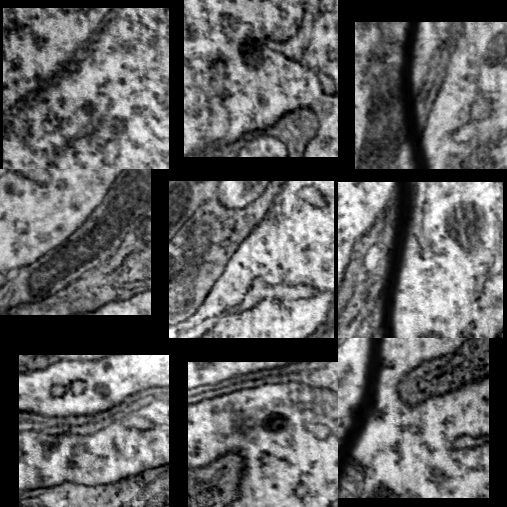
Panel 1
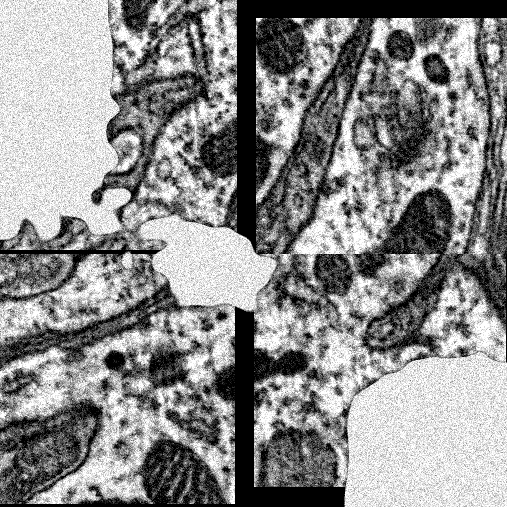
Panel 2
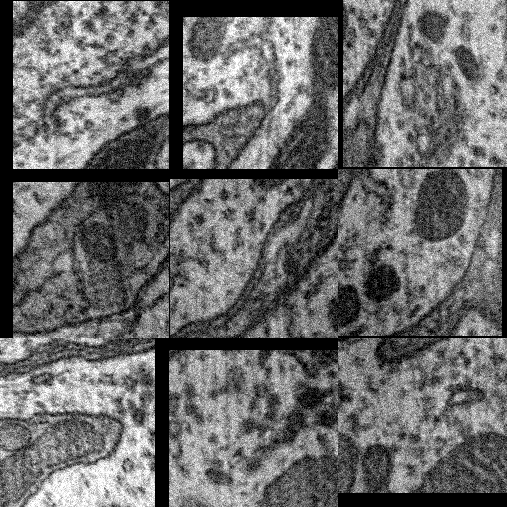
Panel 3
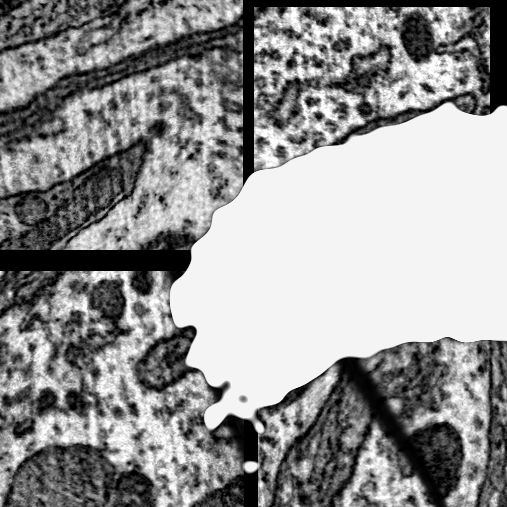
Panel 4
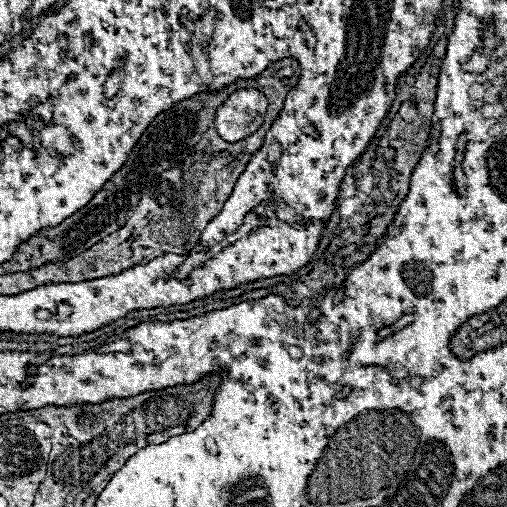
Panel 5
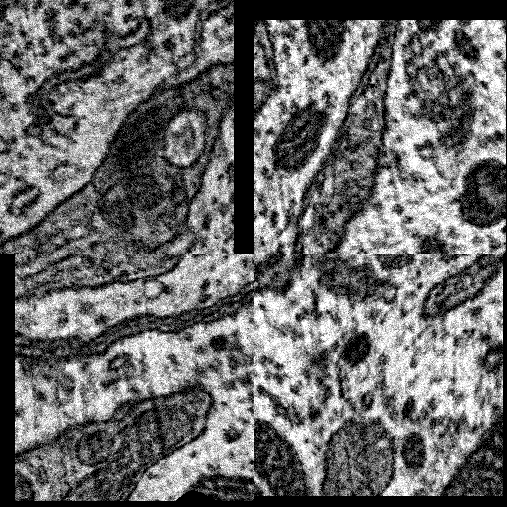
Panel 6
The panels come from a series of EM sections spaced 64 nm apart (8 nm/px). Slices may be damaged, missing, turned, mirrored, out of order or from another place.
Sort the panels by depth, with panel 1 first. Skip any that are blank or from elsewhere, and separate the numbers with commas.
1, 5, 4, 3, 6, 2

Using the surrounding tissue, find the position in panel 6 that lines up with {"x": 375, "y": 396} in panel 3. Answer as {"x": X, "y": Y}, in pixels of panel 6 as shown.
{"x": 414, "y": 368}

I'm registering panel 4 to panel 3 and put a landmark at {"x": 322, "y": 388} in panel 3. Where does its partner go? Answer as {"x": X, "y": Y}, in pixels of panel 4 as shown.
{"x": 78, "y": 367}

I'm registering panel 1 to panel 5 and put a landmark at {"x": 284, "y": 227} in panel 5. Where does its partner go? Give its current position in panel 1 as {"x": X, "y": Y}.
{"x": 284, "y": 295}

